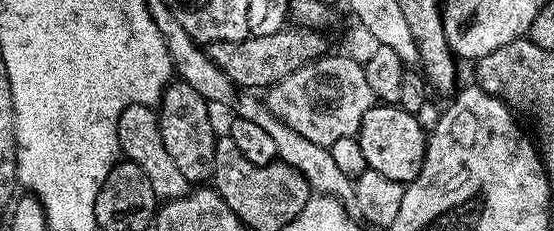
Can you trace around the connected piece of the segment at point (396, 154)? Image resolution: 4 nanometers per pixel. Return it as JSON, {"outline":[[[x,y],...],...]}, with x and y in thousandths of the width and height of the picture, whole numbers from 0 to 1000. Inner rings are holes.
{"outline":[[[677,450],[668,468],[662,502],[655,502],[652,545],[641,584],[641,610],[648,623],[648,641],[655,641],[655,693],[664,732],[684,745],[690,762],[699,762],[702,775],[726,797],[745,788],[749,762],[756,762],[756,745],[767,706],[771,563],[760,545],[751,494],[735,485],[720,450]]]}

